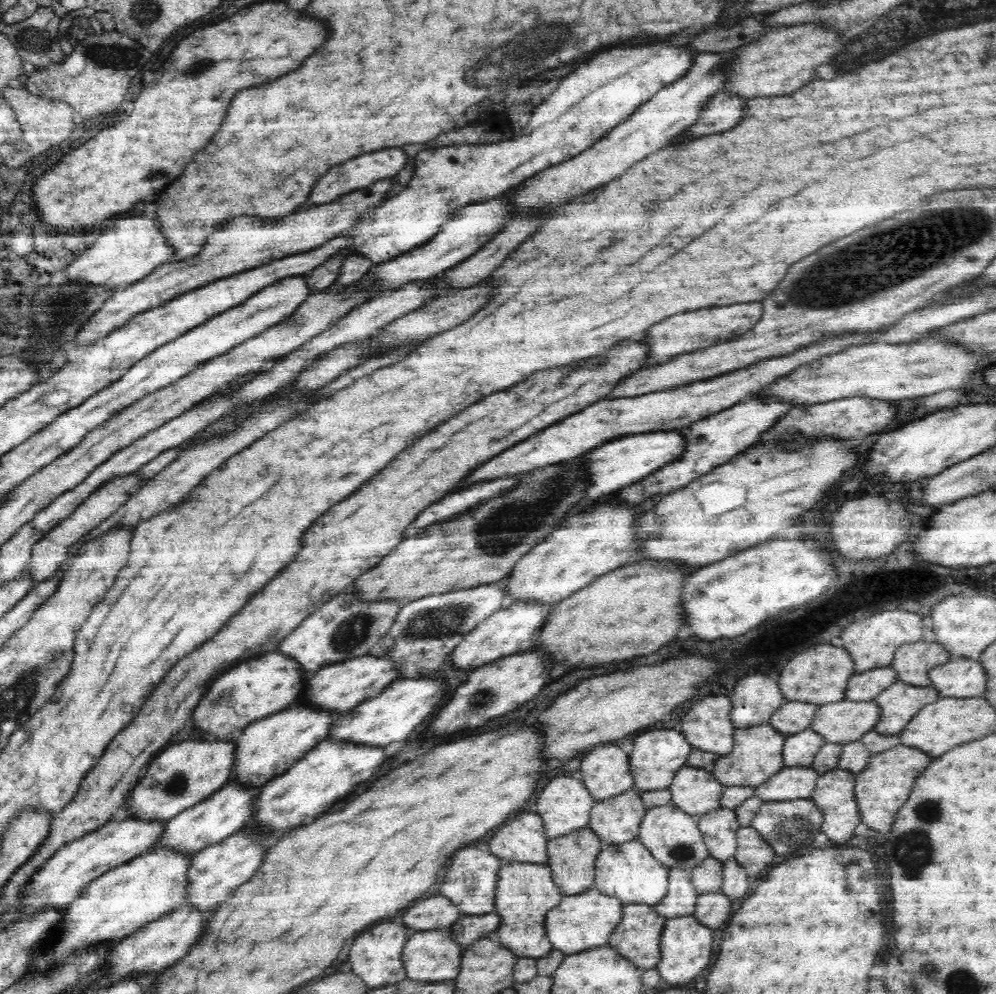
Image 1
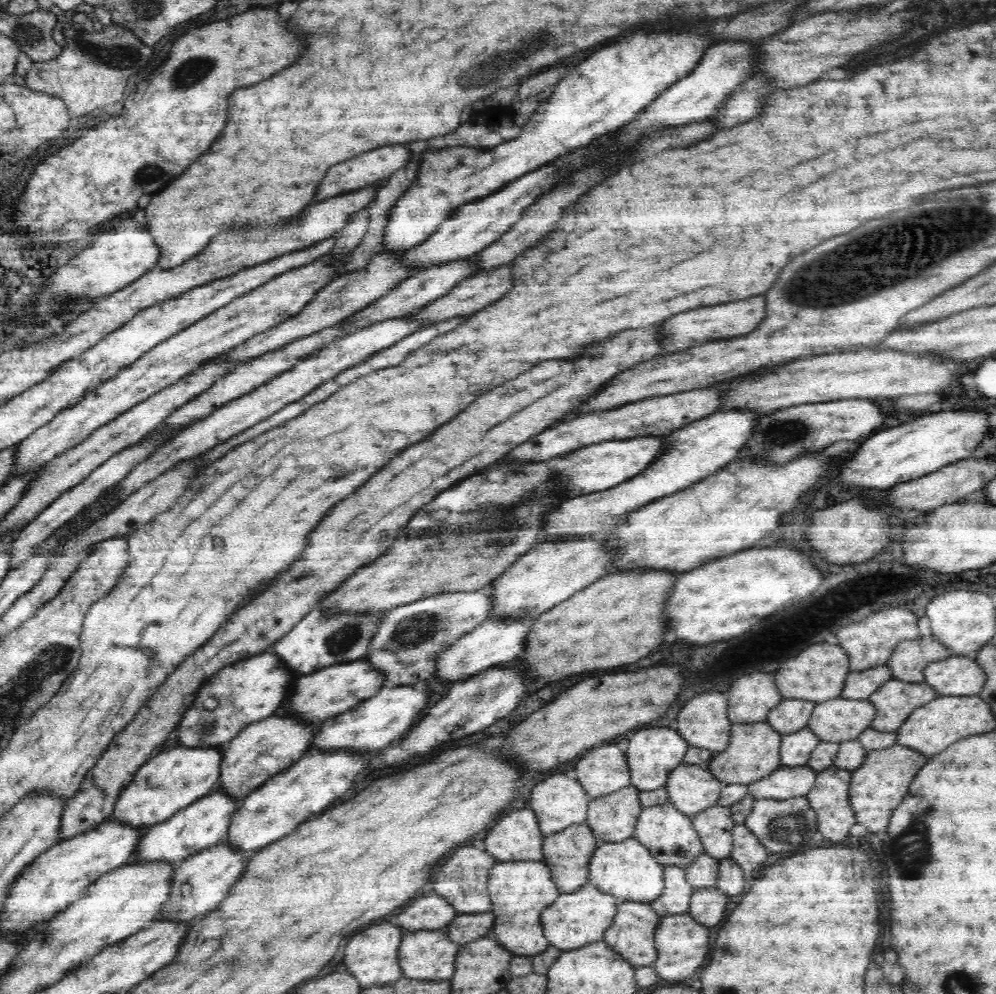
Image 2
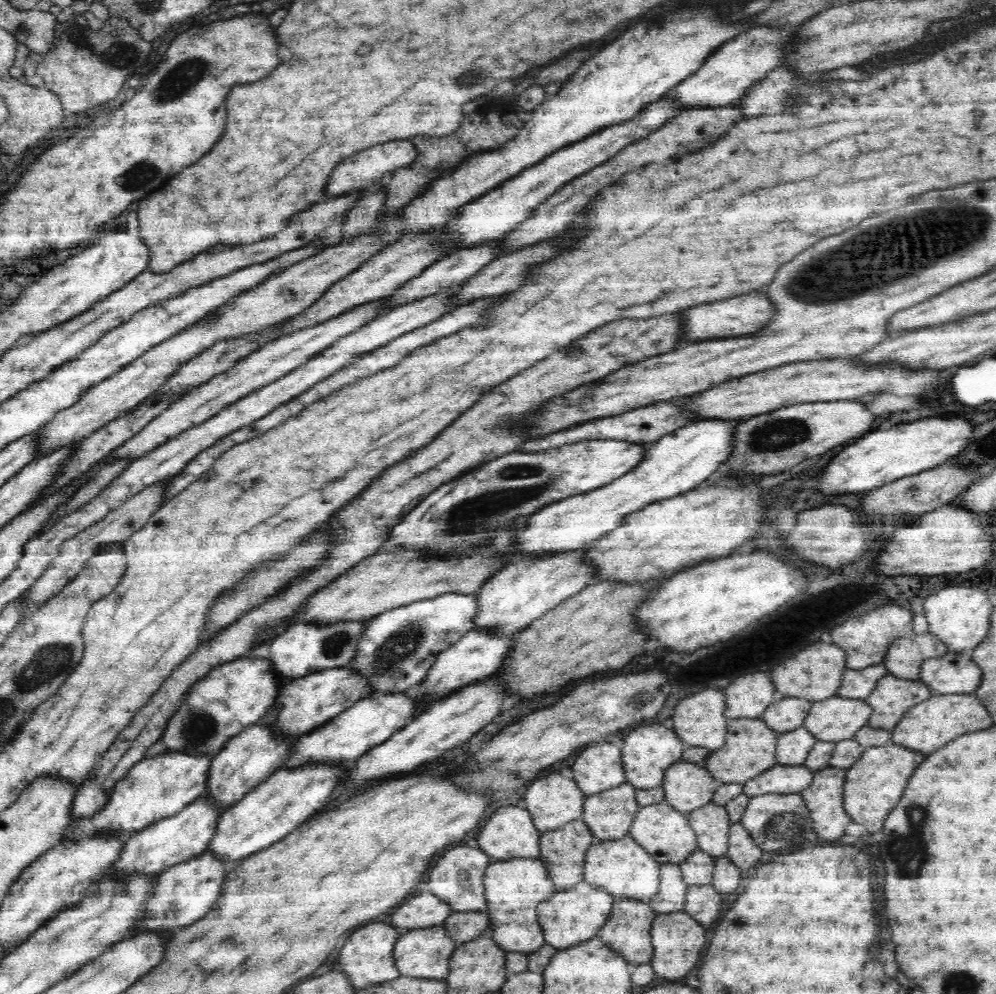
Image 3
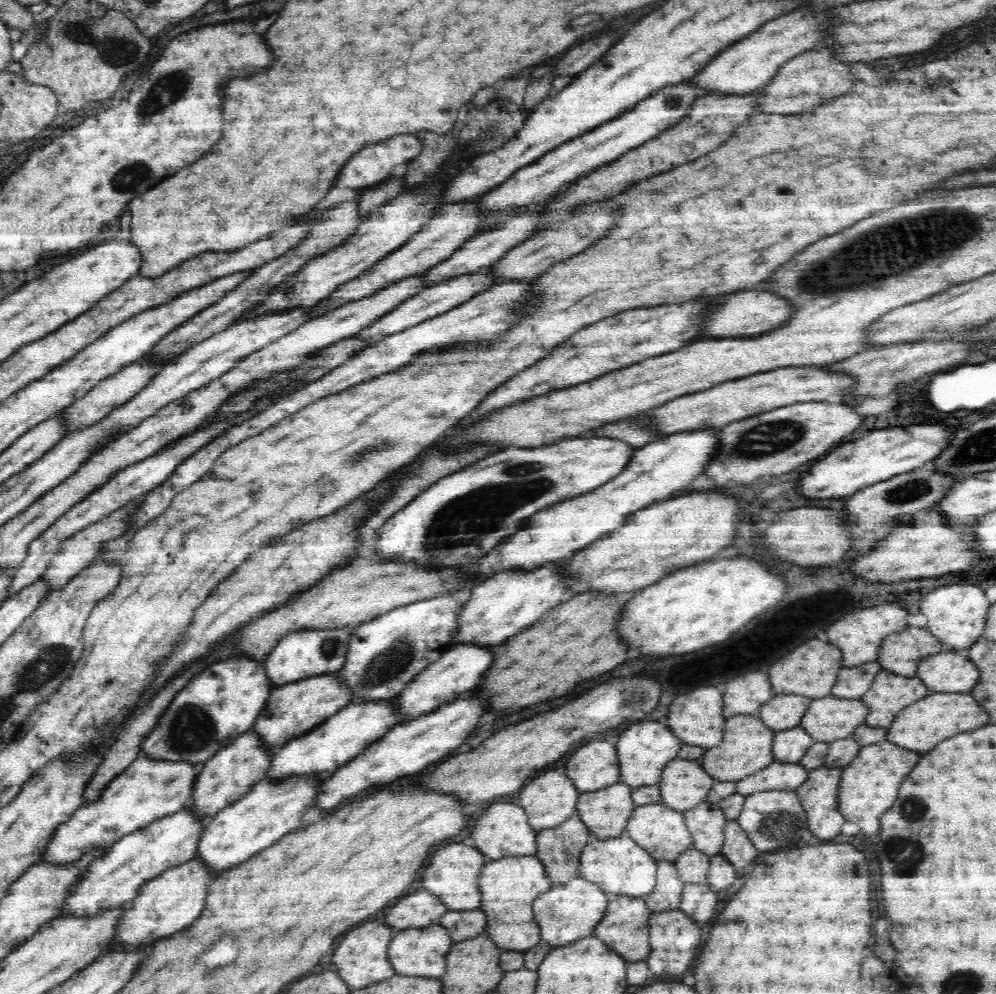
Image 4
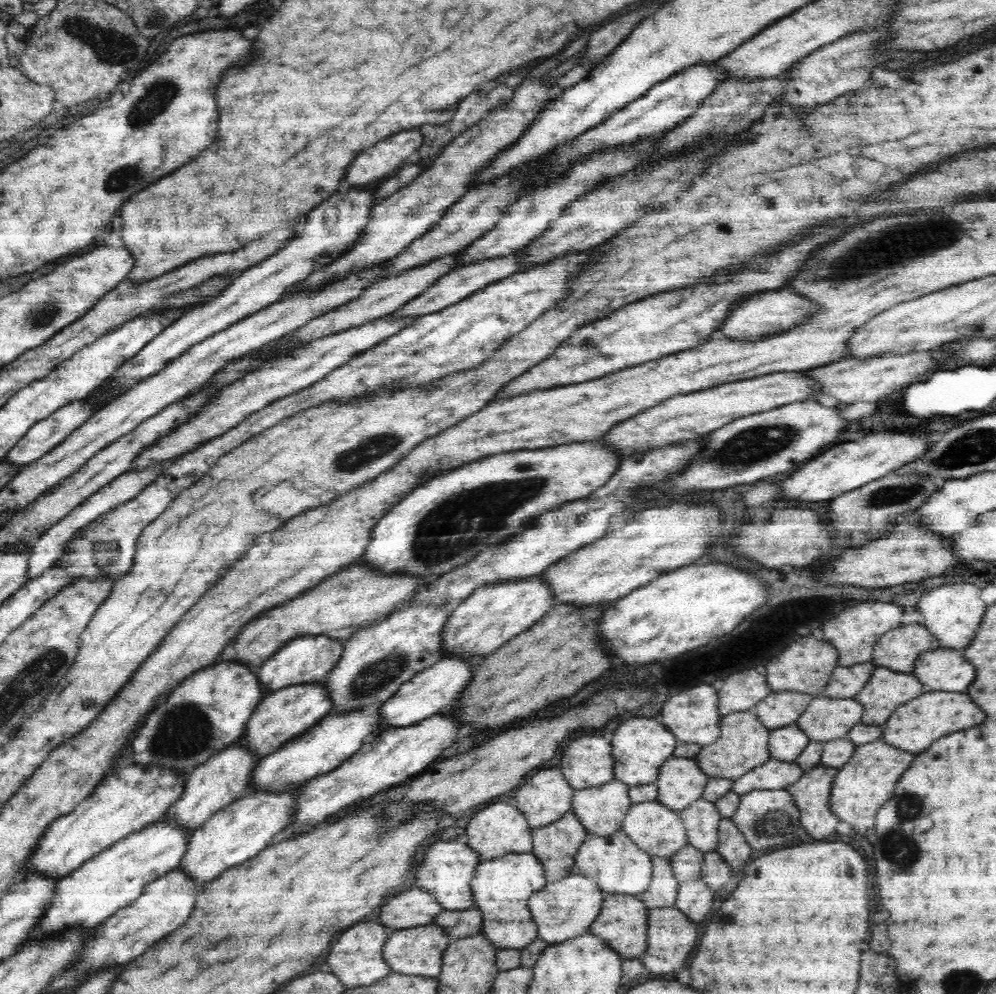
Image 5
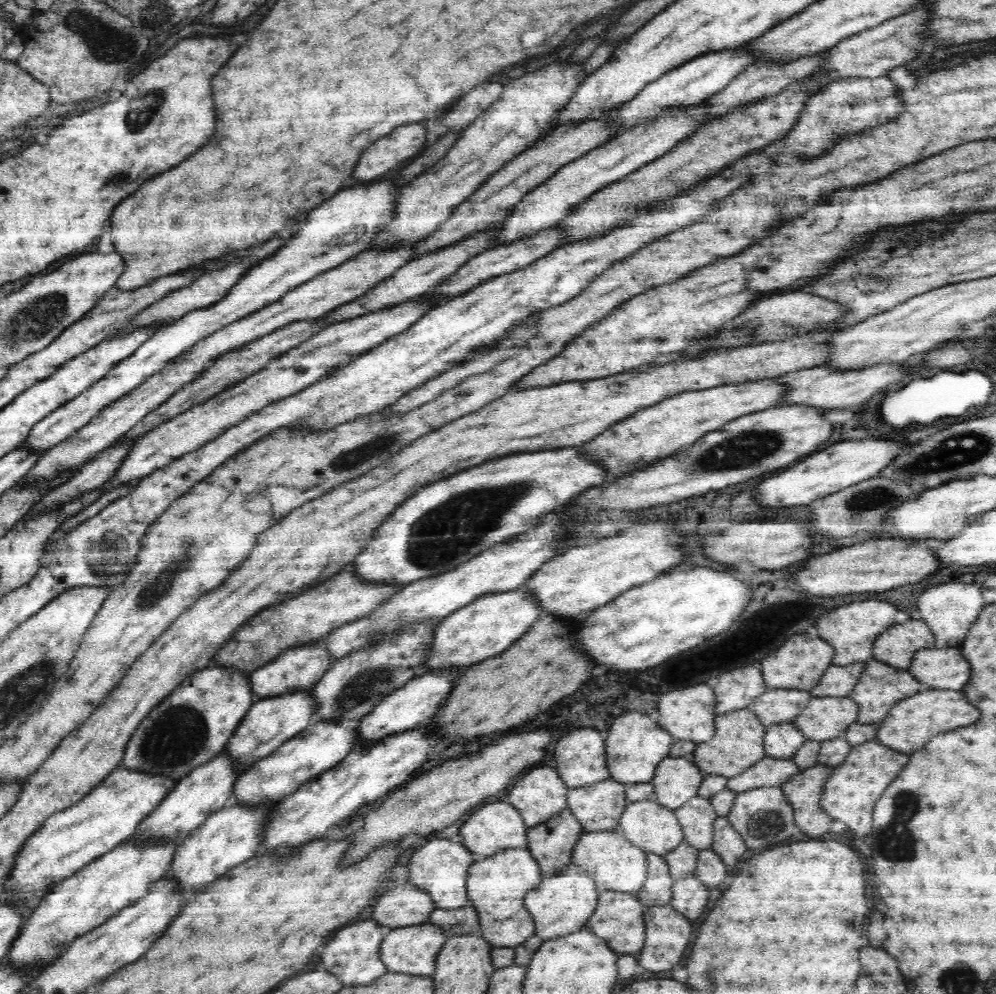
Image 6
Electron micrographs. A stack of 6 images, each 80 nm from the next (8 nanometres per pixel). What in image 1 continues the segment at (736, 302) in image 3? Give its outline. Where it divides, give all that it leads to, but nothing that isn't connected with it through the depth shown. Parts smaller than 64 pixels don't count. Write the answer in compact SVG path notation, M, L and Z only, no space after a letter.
M732 304L722 308L702 308L696 312L682 312L678 316L670 316L670 320L662 320L646 332L646 344L650 344L650 360L648 364L664 364L666 360L674 360L682 352L692 352L698 348L710 348L710 344L720 344L722 340L730 340L734 336L742 336L750 331L762 316L762 304Z

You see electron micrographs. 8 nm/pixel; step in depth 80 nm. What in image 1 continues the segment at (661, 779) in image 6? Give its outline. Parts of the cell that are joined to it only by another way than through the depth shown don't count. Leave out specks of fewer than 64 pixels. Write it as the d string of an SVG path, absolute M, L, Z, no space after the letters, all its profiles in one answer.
M685 765L676 772L669 790L672 803L698 817L721 807L725 786L715 779L713 773Z

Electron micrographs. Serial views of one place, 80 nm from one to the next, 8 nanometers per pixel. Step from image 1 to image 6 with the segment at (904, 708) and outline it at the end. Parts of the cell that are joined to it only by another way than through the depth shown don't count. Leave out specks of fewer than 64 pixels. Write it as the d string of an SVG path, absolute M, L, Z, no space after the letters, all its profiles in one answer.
M869 659L864 663L862 673L859 674L860 682L854 688L854 702L860 702L858 723L876 724L874 720L884 720L896 700L902 700L902 696L914 696L914 692L920 692L918 680L908 670L896 669L892 665L886 665L884 661Z

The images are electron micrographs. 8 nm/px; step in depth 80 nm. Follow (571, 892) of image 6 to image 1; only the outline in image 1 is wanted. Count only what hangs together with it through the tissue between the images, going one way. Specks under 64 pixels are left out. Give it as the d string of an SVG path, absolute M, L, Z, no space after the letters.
M594 887L586 892L564 895L560 904L550 908L550 912L546 914L546 934L553 948L567 955L608 945L610 934L622 920L622 910L623 904L616 897L608 896Z

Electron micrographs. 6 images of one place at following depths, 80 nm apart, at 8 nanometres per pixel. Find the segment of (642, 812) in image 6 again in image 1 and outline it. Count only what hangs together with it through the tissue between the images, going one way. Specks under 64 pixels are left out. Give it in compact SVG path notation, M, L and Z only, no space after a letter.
M674 803L646 810L640 822L637 840L640 841L654 858L670 868L681 868L690 872L710 857L702 833L698 829L697 817L680 810Z

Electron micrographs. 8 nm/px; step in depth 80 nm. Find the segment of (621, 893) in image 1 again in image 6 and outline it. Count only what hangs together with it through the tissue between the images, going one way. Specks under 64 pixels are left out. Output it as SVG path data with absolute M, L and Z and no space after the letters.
M618 827L606 832L584 832L575 842L571 859L572 863L594 880L599 893L614 890L634 894L642 888L643 881L647 878L646 854L645 850L634 846Z

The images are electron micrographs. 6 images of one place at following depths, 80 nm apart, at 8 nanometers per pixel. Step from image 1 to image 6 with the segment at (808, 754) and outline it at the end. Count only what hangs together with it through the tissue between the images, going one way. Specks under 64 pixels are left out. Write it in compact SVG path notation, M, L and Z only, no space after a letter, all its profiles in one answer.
M783 721L766 727L763 746L768 757L792 759L807 738L792 722Z

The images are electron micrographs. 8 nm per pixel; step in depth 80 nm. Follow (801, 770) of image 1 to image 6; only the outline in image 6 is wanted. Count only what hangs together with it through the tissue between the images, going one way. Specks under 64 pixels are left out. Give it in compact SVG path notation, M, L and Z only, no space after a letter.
M766 756L750 765L744 772L738 773L738 776L730 777L727 788L738 794L753 788L779 786L800 771L792 759Z

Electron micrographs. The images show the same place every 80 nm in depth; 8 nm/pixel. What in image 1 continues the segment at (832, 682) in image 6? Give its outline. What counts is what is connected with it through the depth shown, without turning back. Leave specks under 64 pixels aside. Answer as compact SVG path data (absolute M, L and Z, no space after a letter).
M891 667L872 669L864 674L856 674L848 682L846 698L848 700L872 700L878 692L897 680L897 674Z

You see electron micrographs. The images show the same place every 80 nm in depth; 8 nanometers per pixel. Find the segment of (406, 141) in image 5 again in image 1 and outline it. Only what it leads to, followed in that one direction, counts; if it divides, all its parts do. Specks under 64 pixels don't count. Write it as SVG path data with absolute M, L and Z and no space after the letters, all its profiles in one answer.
M386 148L386 150L378 150L378 152L358 156L354 160L348 160L344 164L334 166L328 174L324 174L322 180L318 180L318 184L314 186L314 192L310 194L310 202L312 204L326 204L340 196L354 192L356 189L370 186L379 180L388 177L394 178L402 171L402 168L405 168L406 164L407 158L402 148Z

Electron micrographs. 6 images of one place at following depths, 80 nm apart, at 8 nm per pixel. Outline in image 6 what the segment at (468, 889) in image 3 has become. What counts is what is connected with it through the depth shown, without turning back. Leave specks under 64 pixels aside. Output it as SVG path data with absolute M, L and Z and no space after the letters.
M446 838L430 840L410 858L410 864L408 864L410 882L420 886L420 890L428 892L437 908L462 908L462 904L471 906L466 896L466 876L467 869L474 861L468 848L462 843L450 842Z

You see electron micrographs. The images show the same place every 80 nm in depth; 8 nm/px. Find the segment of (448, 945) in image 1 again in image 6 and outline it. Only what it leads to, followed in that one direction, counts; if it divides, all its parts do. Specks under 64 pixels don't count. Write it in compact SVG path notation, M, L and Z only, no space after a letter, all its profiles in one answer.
M430 922L408 928L396 928L383 937L382 944L379 945L380 960L388 971L431 977L435 968L435 957L446 940L447 936L444 936L441 928Z

